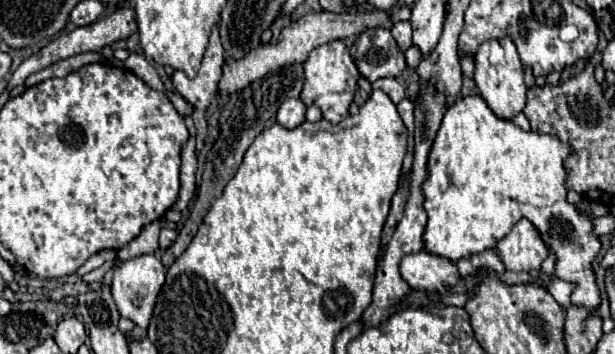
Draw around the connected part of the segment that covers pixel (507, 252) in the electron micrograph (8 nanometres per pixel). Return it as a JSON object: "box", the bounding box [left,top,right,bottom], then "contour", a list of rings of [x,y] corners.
{"box":[495,219,549,271],"contour":[[[521,219],[513,229],[495,245],[497,255],[501,257],[507,271],[539,271],[541,263],[549,255],[549,249],[541,241],[537,229]]]}

